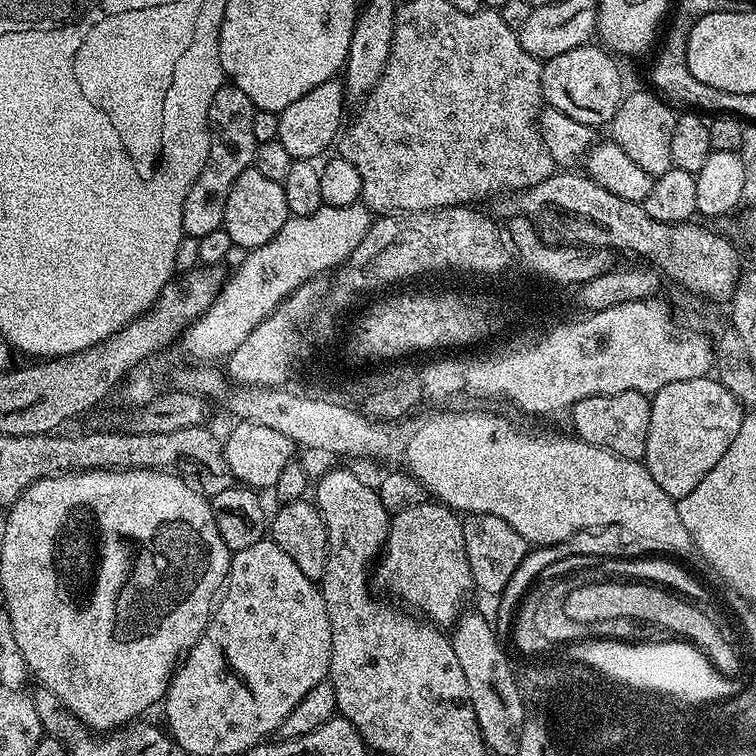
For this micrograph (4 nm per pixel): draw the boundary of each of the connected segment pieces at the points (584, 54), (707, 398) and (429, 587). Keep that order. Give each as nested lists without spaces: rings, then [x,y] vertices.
[[[596,42],[574,46],[574,50],[566,50],[566,54],[543,61],[540,90],[547,107],[558,109],[562,114],[574,118],[574,122],[593,126],[611,125],[626,95],[624,76],[616,63],[617,57]]]
[[[711,375],[690,378],[682,382],[670,382],[670,386],[662,386],[651,397],[652,409],[650,410],[650,434],[646,438],[646,454],[642,461],[648,473],[666,490],[666,494],[679,498],[690,494],[714,466],[718,466],[718,458],[726,454],[730,442],[738,435],[746,412],[739,400],[719,379],[712,380]]]
[[[425,502],[395,513],[388,525],[388,538],[384,541],[379,564],[380,580],[384,583],[385,590],[390,595],[397,596],[402,603],[409,604],[404,605],[409,609],[417,608],[412,610],[427,618],[433,625],[455,625],[465,611],[464,603],[468,600],[468,591],[473,591],[474,585],[470,574],[470,562],[466,558],[464,520],[447,504]]]

